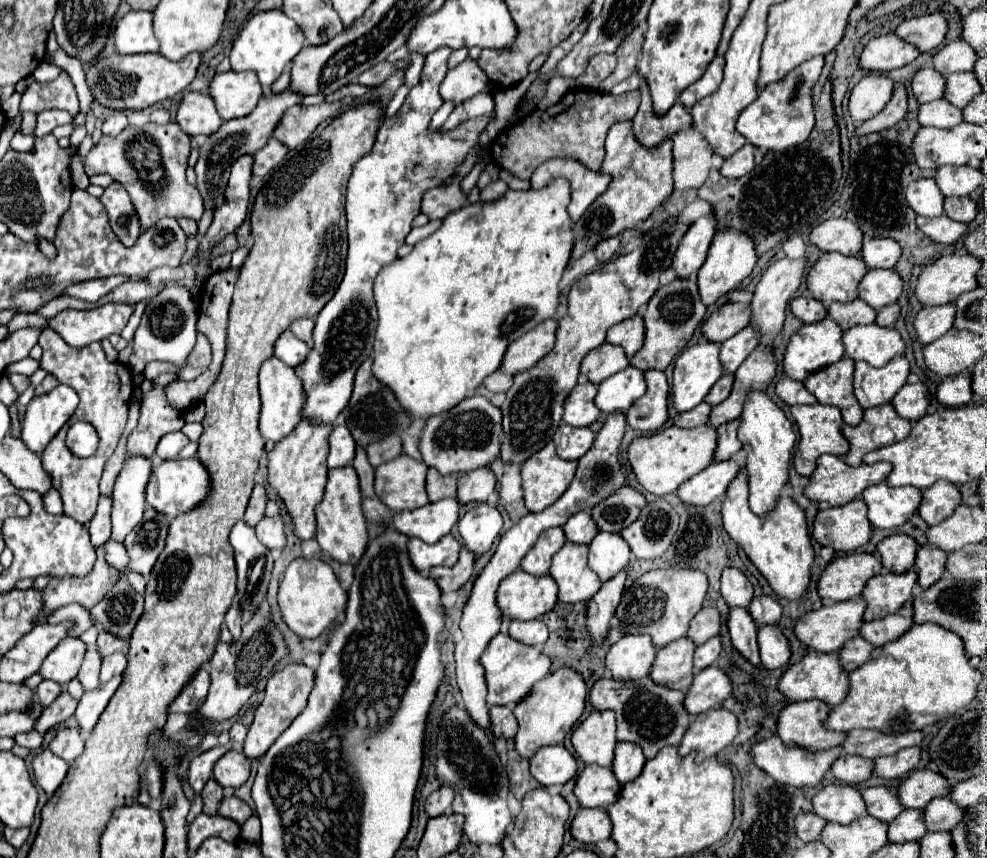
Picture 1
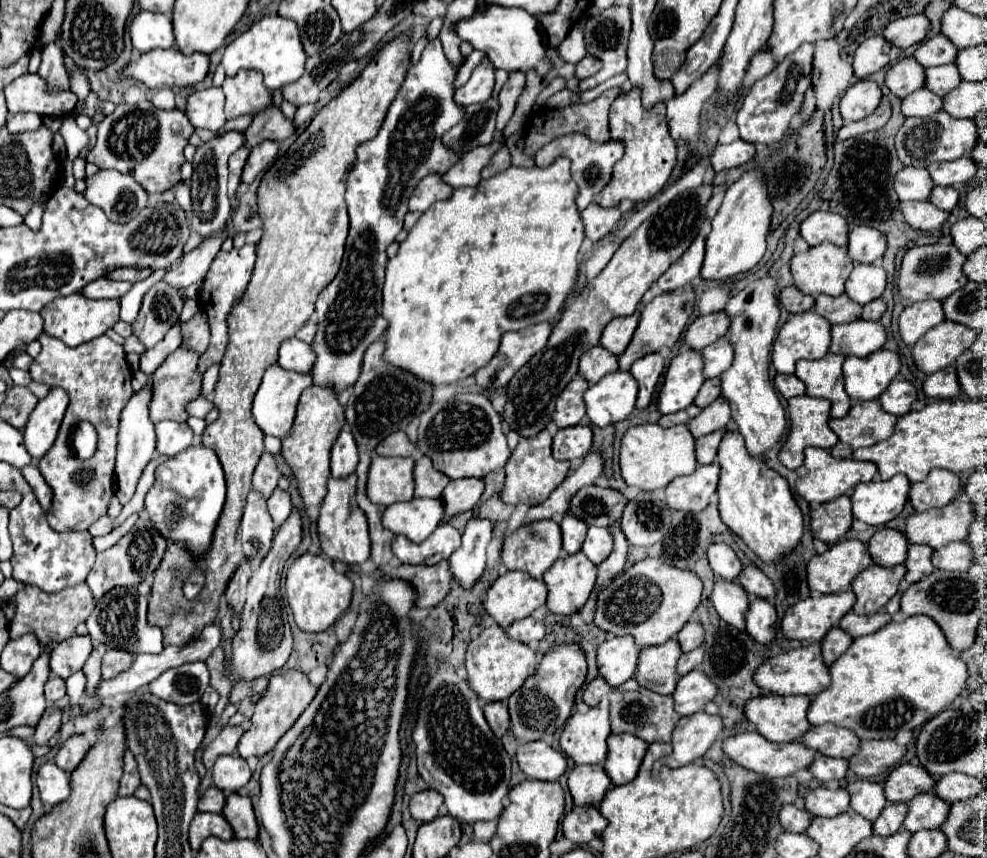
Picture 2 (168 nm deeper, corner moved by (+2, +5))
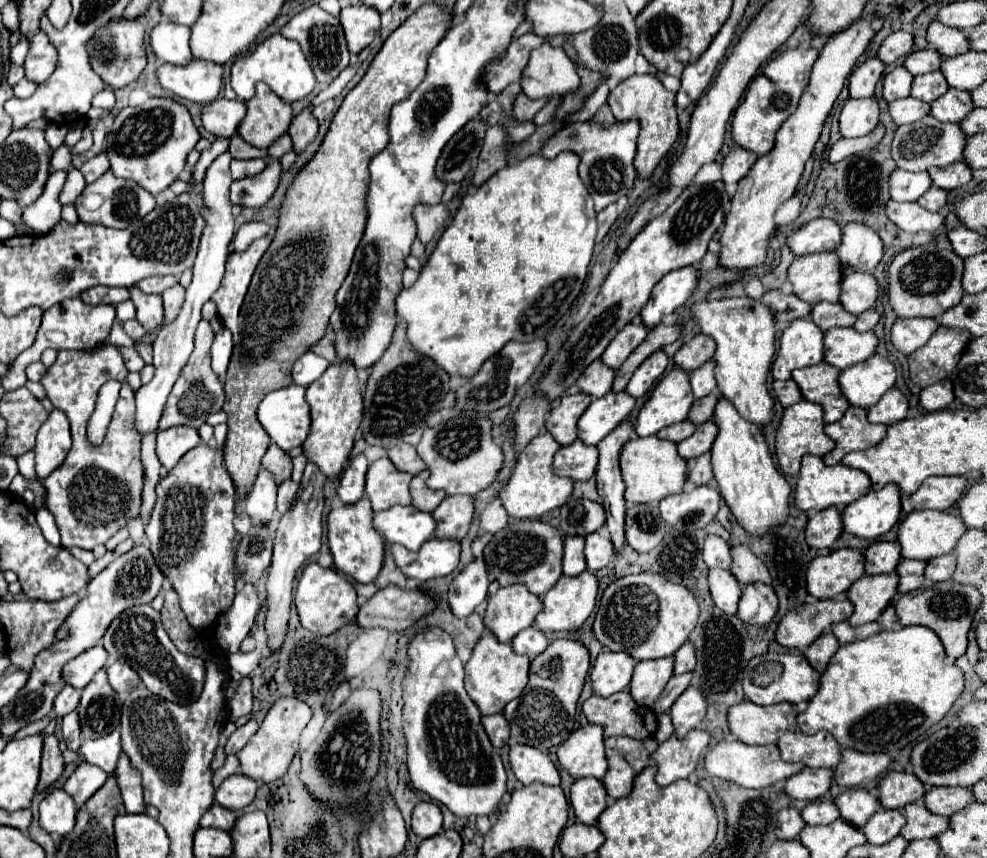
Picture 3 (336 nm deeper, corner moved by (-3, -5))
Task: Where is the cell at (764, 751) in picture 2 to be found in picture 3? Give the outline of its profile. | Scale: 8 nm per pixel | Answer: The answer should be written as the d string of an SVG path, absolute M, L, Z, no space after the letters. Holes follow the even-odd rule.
M720 741L716 747L708 751L706 769L710 775L726 779L730 783L750 787L750 789L764 789L774 783L786 781L786 777L792 777L794 773L800 773L804 765L782 761L782 757L778 757L776 745L746 745L742 741Z

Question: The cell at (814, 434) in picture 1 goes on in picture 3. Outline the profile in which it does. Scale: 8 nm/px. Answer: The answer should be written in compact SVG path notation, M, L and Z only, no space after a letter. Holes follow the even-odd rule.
M804 399L800 403L784 409L784 417L780 421L780 429L778 429L778 435L776 435L776 457L778 457L780 469L786 475L796 477L800 473L802 455L812 453L812 455L824 457L826 453L830 453L836 447L836 443L824 433L824 419L822 417L824 417L822 407L816 405L816 403L808 403Z

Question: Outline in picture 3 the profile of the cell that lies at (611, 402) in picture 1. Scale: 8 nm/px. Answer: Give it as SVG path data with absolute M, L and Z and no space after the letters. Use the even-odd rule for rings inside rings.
M606 393L594 399L578 421L578 437L586 445L598 445L608 433L612 433L622 421L626 421L636 407L636 399L626 393Z

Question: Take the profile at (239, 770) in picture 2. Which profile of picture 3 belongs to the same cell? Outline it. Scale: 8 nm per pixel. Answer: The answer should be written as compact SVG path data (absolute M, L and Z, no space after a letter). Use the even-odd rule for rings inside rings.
M234 773L222 781L222 785L216 789L214 799L230 811L240 811L254 801L254 795L256 795L256 781L246 775Z

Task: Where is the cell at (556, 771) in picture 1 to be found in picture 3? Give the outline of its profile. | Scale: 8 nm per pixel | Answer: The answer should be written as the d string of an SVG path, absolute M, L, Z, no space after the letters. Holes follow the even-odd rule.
M528 745L510 747L510 765L518 781L522 781L524 785L530 783L560 785L558 767L540 749Z

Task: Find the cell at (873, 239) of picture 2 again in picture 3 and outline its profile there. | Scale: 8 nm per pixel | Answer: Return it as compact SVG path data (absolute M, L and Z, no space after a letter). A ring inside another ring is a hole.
M848 223L842 227L842 243L836 253L844 267L872 273L884 255L882 239L866 225Z

